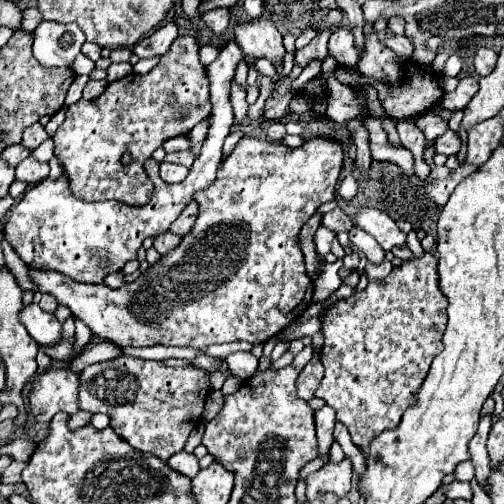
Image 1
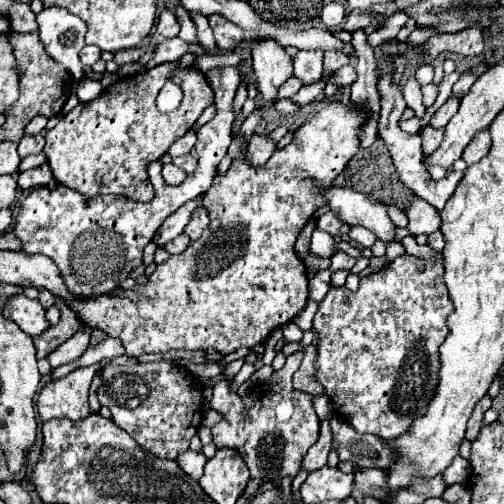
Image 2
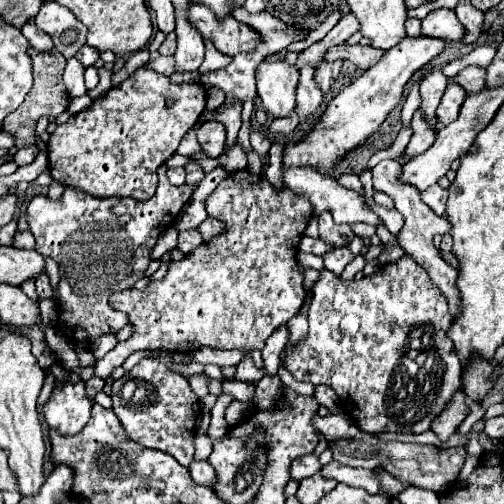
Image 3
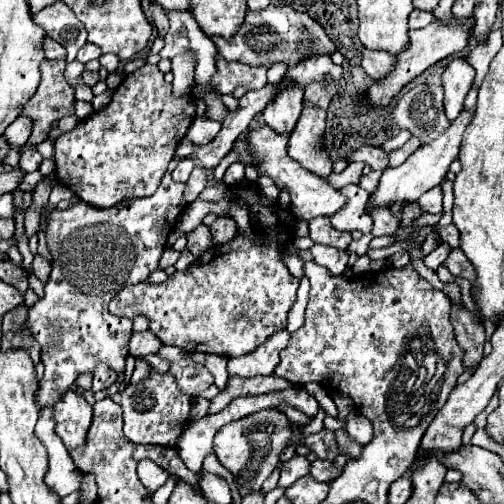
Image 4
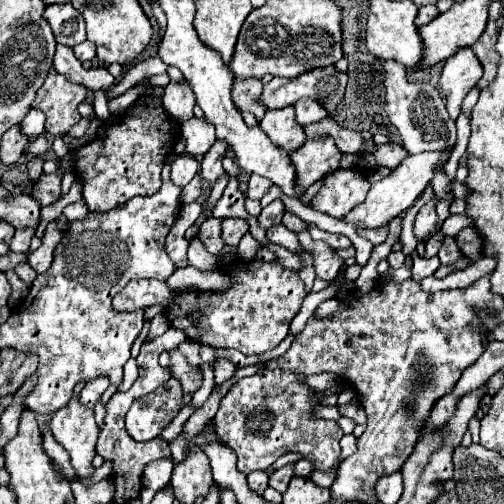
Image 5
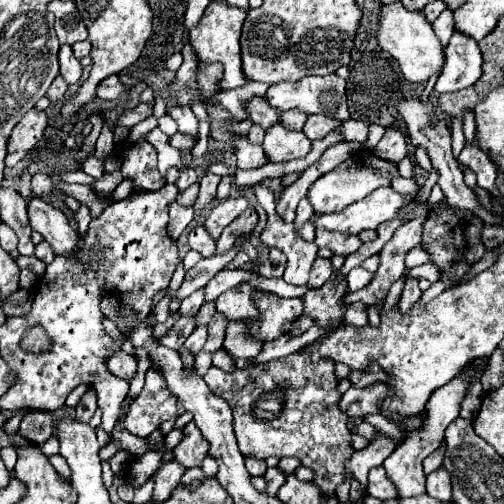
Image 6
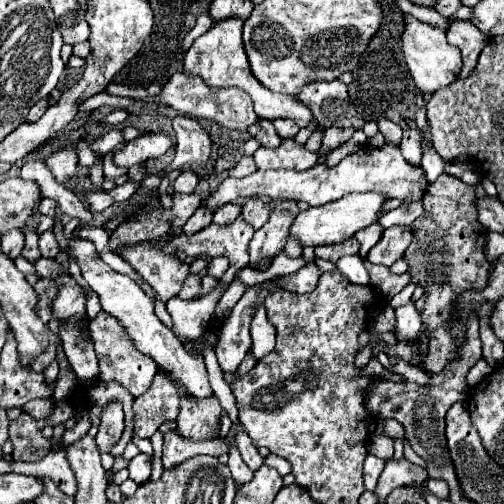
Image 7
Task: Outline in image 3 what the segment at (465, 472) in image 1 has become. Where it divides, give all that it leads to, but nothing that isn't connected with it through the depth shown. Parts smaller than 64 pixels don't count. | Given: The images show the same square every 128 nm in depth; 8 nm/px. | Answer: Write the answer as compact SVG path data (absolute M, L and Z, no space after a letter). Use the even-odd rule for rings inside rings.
M316 414L312 420L312 426L326 436L328 446L334 452L334 460L338 460L340 464L354 466L354 468L370 468L370 470L376 466L384 466L398 480L408 480L414 486L434 490L434 492L442 492L446 486L450 486L468 458L468 450L464 446L438 448L430 444L380 442L376 436L356 428L356 424L352 424L352 420L348 420L348 416L344 414L330 414L326 418Z

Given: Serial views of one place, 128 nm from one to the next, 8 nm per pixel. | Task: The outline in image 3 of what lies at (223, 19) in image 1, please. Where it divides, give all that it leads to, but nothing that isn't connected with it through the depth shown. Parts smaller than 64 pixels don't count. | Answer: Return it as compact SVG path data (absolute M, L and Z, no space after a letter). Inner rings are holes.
M200 4L188 6L188 20L204 36L204 40L210 40L226 56L252 52L262 40L262 36L252 26L242 24L234 16L218 22L216 16Z

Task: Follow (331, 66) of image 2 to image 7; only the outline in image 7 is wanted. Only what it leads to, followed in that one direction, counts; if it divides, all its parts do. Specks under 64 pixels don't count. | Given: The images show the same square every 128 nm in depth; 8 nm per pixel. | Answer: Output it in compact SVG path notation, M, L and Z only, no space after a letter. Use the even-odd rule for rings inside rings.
M280 118L280 120L276 120L274 122L274 128L276 128L276 132L278 132L278 136L284 140L284 138L292 138L300 128L296 126L296 122L292 122L292 120L284 120L284 118Z

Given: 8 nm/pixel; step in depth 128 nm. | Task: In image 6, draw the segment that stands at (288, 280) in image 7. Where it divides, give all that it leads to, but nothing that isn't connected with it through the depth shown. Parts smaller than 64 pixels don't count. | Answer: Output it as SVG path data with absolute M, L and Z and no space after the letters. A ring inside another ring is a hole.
M316 258L316 262L310 268L310 278L308 278L308 286L310 288L320 288L324 284L324 280L328 280L328 276L332 274L332 266L328 258ZM242 269L220 271L205 287L205 303L216 300L223 292L239 286L253 276L258 280L264 280L264 276Z

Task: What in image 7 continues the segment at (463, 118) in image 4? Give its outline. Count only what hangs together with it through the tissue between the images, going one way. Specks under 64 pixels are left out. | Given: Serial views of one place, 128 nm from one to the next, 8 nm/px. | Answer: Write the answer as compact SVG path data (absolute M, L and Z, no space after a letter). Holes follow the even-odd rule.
M374 192L348 194L336 202L328 202L324 206L314 206L314 208L300 212L290 226L290 236L296 236L304 248L340 244L340 242L352 238L358 230L374 224L378 220L378 212L380 212L382 204L384 204L384 198Z

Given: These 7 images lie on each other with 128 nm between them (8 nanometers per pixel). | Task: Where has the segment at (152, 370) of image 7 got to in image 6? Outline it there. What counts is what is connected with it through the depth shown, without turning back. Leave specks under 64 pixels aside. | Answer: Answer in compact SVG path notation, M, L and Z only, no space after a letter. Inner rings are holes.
M114 352L110 358L108 358L108 370L122 378L122 380L128 380L132 382L134 376L136 376L136 370L138 370L138 360L134 354L128 354L128 352Z

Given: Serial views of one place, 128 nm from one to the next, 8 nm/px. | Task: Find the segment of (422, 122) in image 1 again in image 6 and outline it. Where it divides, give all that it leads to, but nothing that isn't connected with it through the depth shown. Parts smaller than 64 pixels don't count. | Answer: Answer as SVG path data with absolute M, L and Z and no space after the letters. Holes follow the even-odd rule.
M454 32L446 46L446 64L434 86L436 92L456 92L472 86L482 76L482 54L472 36ZM454 118L452 120L452 152L454 152L454 156L456 159L460 156L460 152L462 152L462 148L464 148L464 134L462 134L462 120L458 120L458 118Z

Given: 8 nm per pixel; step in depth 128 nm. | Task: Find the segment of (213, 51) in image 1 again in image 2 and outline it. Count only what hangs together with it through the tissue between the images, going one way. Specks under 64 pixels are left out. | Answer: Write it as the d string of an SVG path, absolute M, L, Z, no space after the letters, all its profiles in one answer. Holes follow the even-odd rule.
M172 38L172 40L164 40L162 44L158 44L158 48L156 48L156 56L154 56L154 66L158 66L158 64L164 64L164 62L174 62L174 60L178 60L180 56L186 54L186 52L192 52L195 56L201 56L202 54L208 53L200 44L186 44L186 42L182 42L182 40L178 40L178 38Z

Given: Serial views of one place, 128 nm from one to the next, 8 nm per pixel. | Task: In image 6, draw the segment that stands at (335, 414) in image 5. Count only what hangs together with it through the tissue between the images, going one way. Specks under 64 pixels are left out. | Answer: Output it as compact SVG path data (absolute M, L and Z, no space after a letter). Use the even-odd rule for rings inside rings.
M374 382L364 388L350 386L340 400L340 408L348 412L348 416L358 416L358 418L381 414L380 405L387 397L389 389L390 386L384 382Z

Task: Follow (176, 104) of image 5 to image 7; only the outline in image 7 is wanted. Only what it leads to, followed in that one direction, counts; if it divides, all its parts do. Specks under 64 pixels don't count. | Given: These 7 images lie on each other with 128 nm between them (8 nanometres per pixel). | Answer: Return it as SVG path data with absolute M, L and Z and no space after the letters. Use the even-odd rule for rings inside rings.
M176 116L172 126L178 138L176 144L176 160L180 166L204 166L210 158L210 136L200 126L198 120L188 116Z

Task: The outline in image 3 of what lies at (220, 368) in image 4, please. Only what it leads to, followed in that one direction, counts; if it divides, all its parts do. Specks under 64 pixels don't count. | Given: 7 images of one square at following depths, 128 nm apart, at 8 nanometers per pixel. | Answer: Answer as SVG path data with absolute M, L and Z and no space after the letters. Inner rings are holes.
M222 380L222 394L230 394L242 402L252 401L255 386L252 383Z

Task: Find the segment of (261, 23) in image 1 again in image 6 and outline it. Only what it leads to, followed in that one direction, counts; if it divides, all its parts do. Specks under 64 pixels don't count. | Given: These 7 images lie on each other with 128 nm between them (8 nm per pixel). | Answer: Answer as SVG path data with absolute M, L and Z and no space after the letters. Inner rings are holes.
M278 122L266 132L262 148L270 162L288 162L304 158L310 152L310 140L304 132L288 130Z

